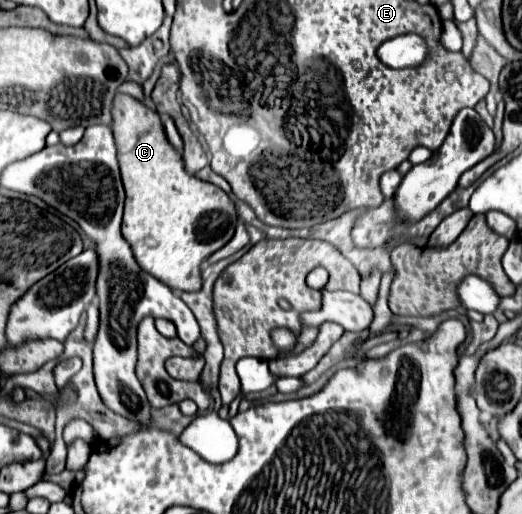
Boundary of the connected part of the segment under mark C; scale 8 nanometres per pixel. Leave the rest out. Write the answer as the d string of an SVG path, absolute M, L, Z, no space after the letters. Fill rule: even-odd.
M116 94L112 108L112 132L118 146L118 160L126 190L126 208L122 220L124 240L132 246L132 252L138 258L136 262L142 270L146 270L172 290L196 292L198 288L202 288L202 260L226 246L234 236L238 224L234 202L222 188L190 176L184 170L184 160L168 142L158 112L144 106L140 100L126 94Z

